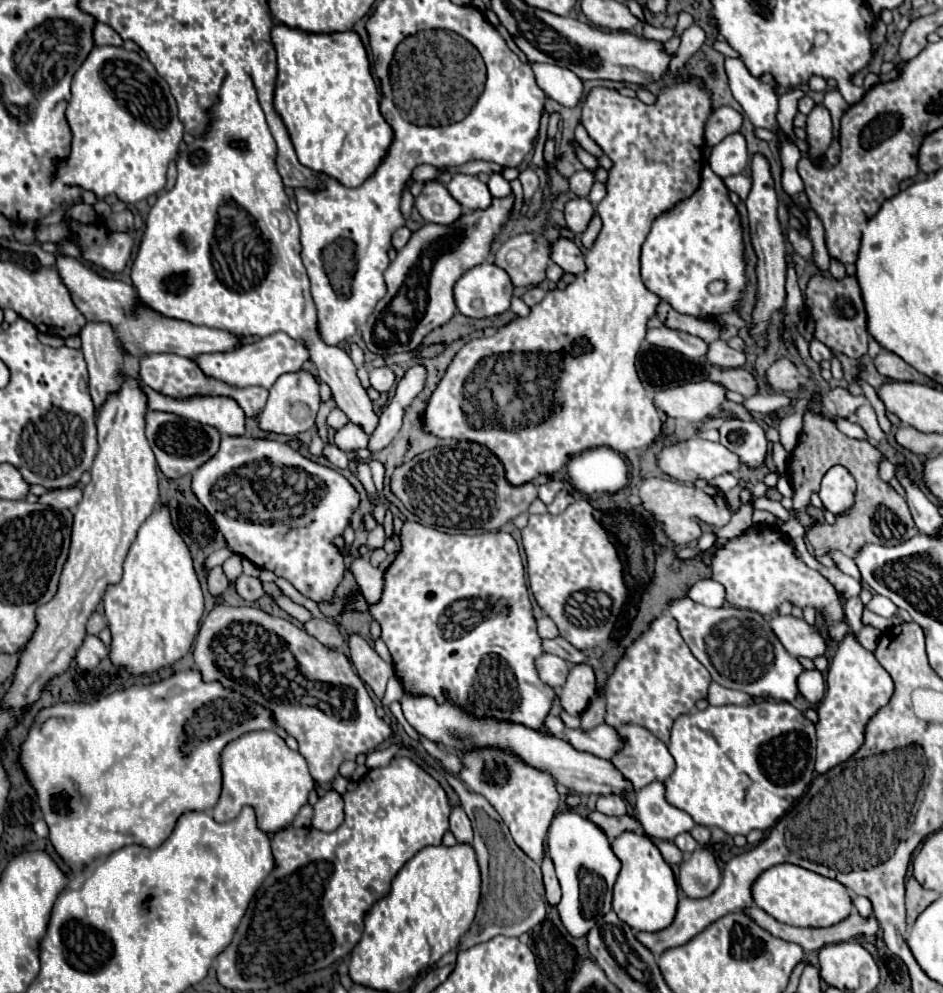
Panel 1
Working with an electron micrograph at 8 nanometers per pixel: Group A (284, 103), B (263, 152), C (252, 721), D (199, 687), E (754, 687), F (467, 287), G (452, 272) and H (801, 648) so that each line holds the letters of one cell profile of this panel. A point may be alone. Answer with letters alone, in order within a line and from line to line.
A
B
C D
E
F
G
H

